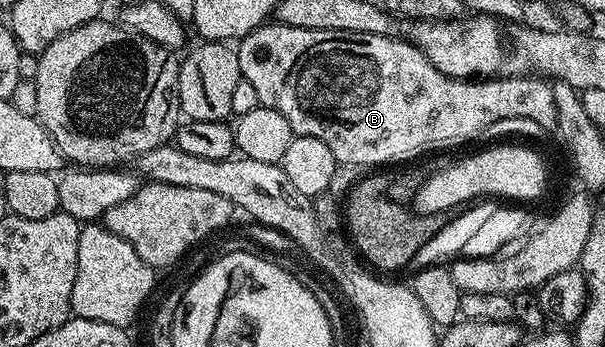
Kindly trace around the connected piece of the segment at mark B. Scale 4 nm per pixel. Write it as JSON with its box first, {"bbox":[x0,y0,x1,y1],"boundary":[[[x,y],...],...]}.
{"bbox":[235,24,557,168],"boundary":[[[266,24],[252,30],[247,37],[240,39],[236,43],[235,49],[237,51],[237,59],[239,60],[239,68],[241,69],[241,76],[247,80],[247,84],[252,84],[255,87],[255,96],[260,105],[267,108],[275,108],[275,112],[283,112],[283,116],[287,119],[287,124],[291,124],[294,135],[297,136],[311,136],[315,140],[323,140],[323,144],[327,144],[327,148],[331,148],[331,152],[335,156],[337,163],[341,164],[365,164],[369,168],[385,168],[390,164],[409,164],[414,160],[421,160],[424,154],[433,154],[436,150],[453,150],[456,146],[465,146],[468,142],[473,142],[480,136],[484,130],[492,128],[496,122],[501,122],[504,118],[522,118],[525,122],[534,122],[537,126],[549,126],[549,128],[556,127],[557,124],[557,108],[555,106],[555,96],[553,95],[552,85],[546,79],[540,76],[518,76],[515,78],[495,78],[492,80],[462,80],[459,78],[452,78],[443,72],[439,72],[439,68],[435,68],[435,64],[431,64],[431,60],[427,60],[427,56],[419,49],[418,46],[411,42],[402,40],[401,38],[391,38],[388,34],[364,34],[363,32],[327,32],[326,30],[308,30],[307,28],[295,28],[294,26],[283,26],[280,24]]]}

